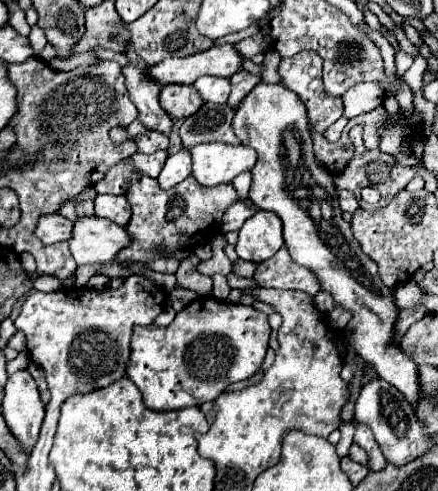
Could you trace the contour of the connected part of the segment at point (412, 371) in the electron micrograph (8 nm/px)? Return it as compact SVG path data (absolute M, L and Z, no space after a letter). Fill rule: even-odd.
M281 84L255 86L239 104L233 116L233 132L241 144L251 146L257 152L257 166L251 170L253 182L249 198L259 210L273 210L283 222L285 246L299 266L311 270L323 292L333 296L335 306L351 312L351 320L345 328L347 342L355 352L373 366L373 370L391 382L415 408L421 396L421 384L417 378L419 366L413 356L407 354L401 344L395 344L395 322L399 308L393 302L393 292L383 284L377 262L371 260L353 238L351 224L341 218L337 188L333 176L317 166L307 128L305 104ZM293 128L301 134L299 154L293 158L287 154L285 132Z

